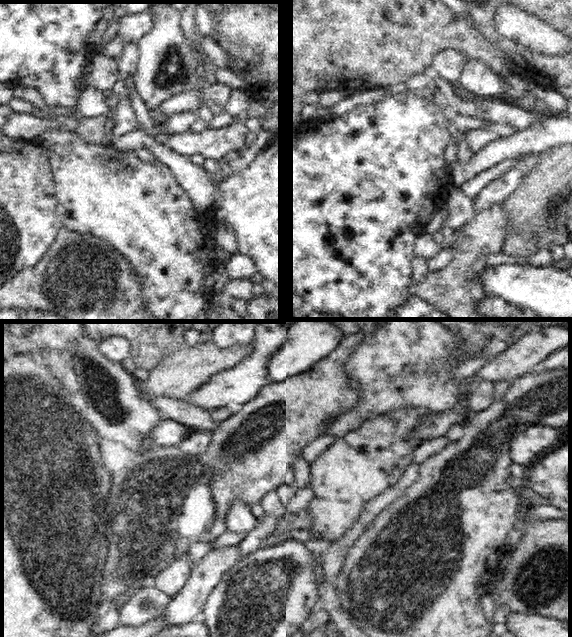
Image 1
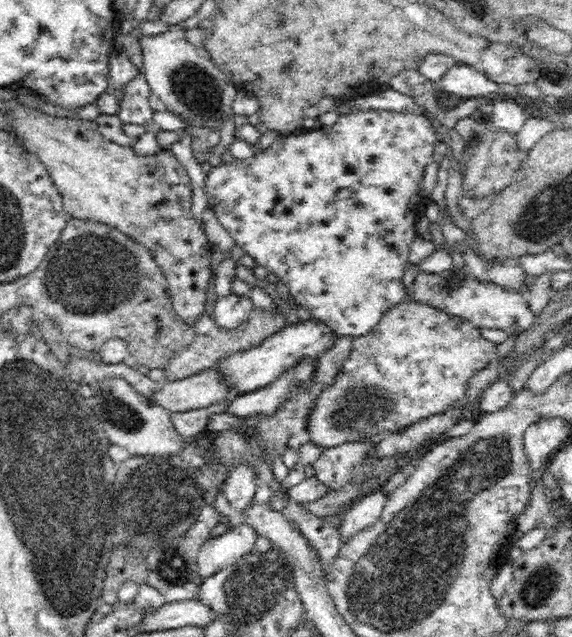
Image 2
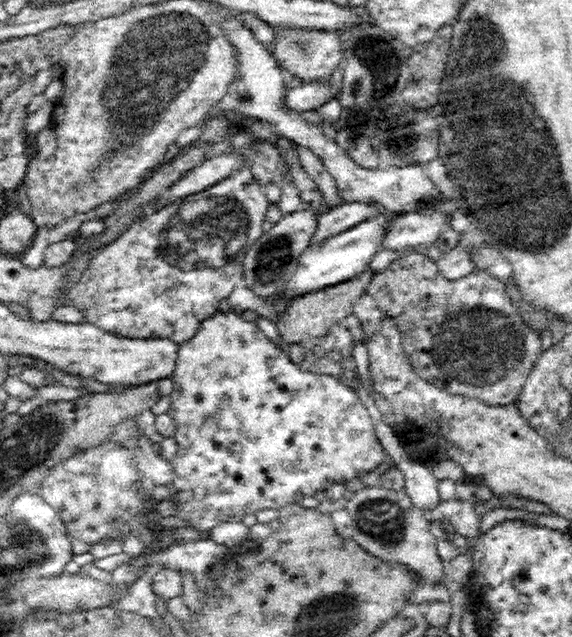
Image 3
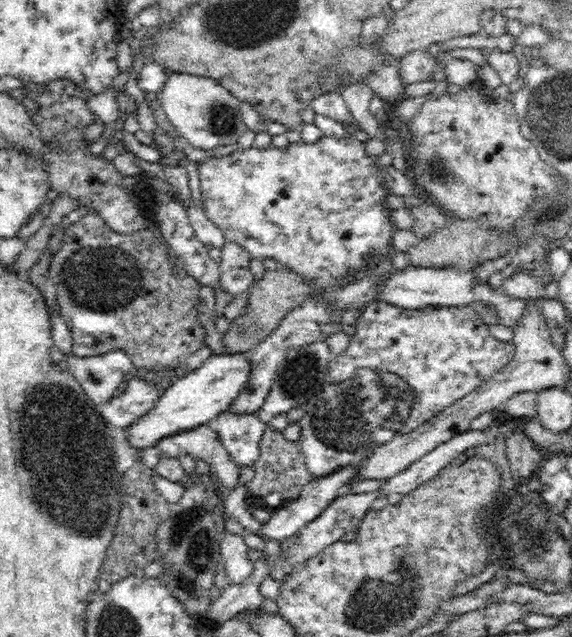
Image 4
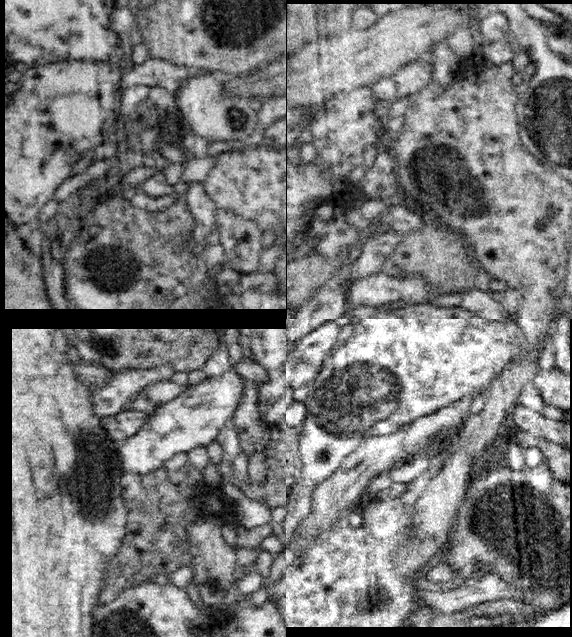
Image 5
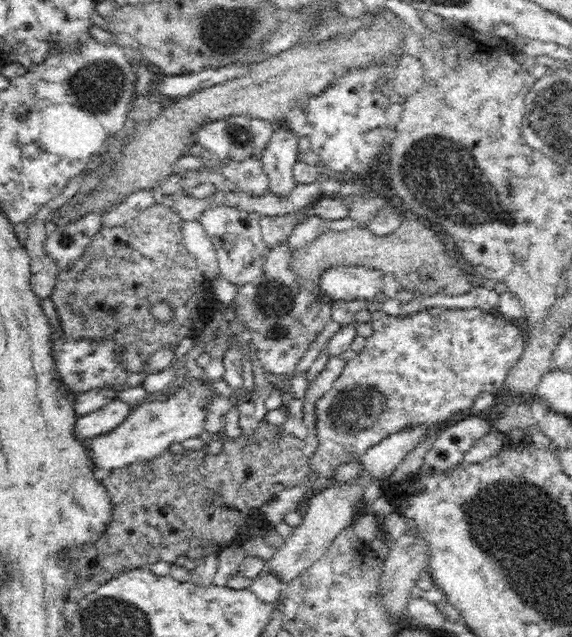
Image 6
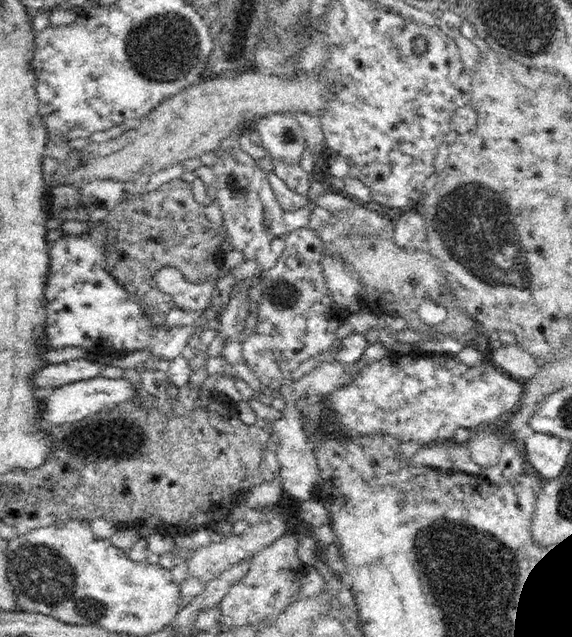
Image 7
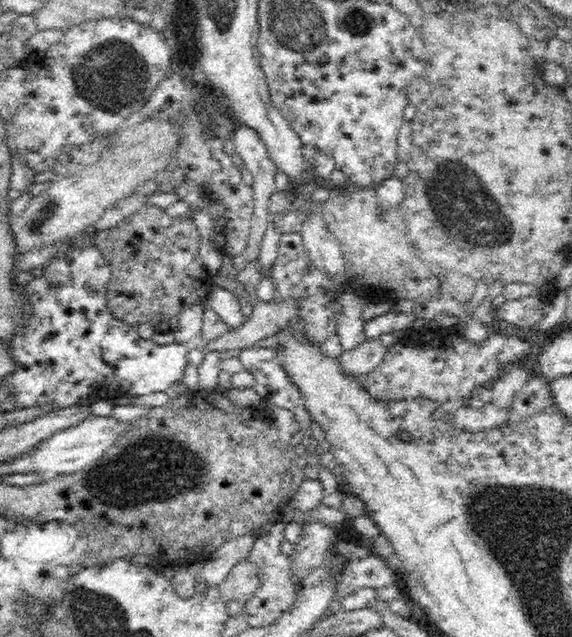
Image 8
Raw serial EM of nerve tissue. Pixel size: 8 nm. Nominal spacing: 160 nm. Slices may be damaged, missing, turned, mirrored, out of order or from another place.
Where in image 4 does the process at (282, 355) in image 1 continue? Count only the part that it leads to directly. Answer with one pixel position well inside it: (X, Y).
(203, 393)

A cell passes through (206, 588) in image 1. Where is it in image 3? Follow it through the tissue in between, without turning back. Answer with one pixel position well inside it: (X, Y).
(307, 98)

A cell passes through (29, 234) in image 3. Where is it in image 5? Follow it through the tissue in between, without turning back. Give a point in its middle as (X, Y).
(561, 389)

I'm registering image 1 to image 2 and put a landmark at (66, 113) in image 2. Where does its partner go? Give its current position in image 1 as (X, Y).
(57, 117)

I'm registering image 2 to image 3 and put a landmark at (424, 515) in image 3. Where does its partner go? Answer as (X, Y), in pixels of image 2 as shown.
(163, 112)

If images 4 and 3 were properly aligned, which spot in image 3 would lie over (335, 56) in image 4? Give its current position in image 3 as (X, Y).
(257, 584)

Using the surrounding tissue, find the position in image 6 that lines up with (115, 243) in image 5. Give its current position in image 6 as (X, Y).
(110, 253)

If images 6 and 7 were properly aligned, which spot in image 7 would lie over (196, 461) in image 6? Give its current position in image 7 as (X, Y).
(163, 433)

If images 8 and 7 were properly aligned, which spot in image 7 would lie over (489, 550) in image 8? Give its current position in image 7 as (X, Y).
(440, 585)

